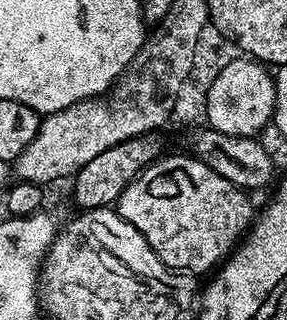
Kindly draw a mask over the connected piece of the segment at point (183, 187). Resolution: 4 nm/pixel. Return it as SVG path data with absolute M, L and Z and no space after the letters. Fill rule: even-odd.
M191 154L168 155L151 163L134 182L126 185L122 197L114 204L121 220L148 242L150 249L174 271L193 277L207 276L228 258L254 222L249 192L236 187L226 177L214 173L210 165L192 158Z

